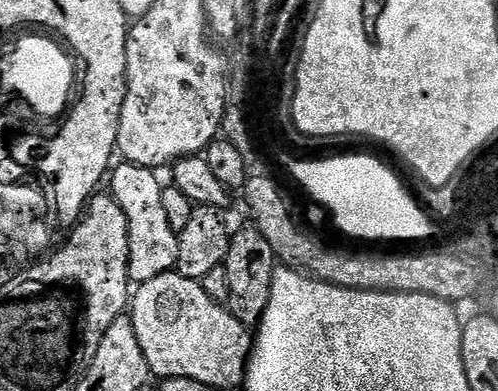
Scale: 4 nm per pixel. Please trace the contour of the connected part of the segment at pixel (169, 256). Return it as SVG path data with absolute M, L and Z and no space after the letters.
M126 161L120 162L120 164L119 168L116 166L110 172L109 183L111 179L111 187L109 187L109 194L115 198L117 205L121 205L121 209L125 213L125 221L129 229L127 273L130 282L138 285L145 281L153 281L153 277L161 277L166 271L174 268L179 236L173 229L169 229L169 221L165 218L165 205L163 204L164 184L159 183L158 177L155 176L158 174L150 167L133 165Z

